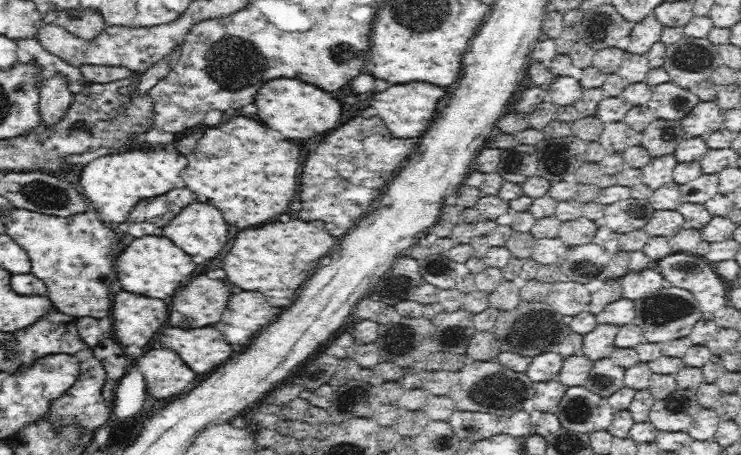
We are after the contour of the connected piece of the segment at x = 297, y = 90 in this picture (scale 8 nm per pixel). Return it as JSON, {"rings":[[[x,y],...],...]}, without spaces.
{"rings":[[[270,80],[258,90],[254,104],[258,108],[258,118],[270,128],[282,132],[284,138],[312,138],[334,128],[340,118],[338,100],[312,84],[304,84],[302,80]]]}

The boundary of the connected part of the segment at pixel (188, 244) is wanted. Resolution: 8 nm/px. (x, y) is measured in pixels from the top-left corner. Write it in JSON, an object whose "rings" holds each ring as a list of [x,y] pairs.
{"rings":[[[196,202],[188,204],[188,208],[164,228],[164,236],[190,256],[202,254],[204,258],[216,258],[226,244],[226,226],[218,208]]]}

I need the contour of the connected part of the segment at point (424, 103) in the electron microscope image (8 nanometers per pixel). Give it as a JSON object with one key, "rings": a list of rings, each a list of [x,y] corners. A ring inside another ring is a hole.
{"rings":[[[396,84],[384,92],[372,96],[370,106],[378,110],[378,116],[386,122],[396,138],[416,138],[422,136],[436,117],[436,104],[444,96],[444,88],[436,84]]]}

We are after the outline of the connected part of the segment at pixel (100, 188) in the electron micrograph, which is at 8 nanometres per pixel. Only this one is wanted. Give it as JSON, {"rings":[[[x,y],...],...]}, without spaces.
{"rings":[[[138,147],[130,149],[129,151],[123,151],[118,153],[111,153],[103,157],[98,157],[96,160],[84,165],[80,175],[80,189],[86,199],[92,202],[95,209],[98,211],[98,216],[105,223],[120,224],[127,220],[128,212],[132,210],[132,206],[138,202],[138,200],[144,200],[144,198],[152,198],[152,196],[160,196],[172,188],[180,188],[184,186],[182,178],[180,178],[180,172],[186,168],[188,160],[178,152],[178,150],[140,150],[140,148],[157,148],[157,147]]]}

